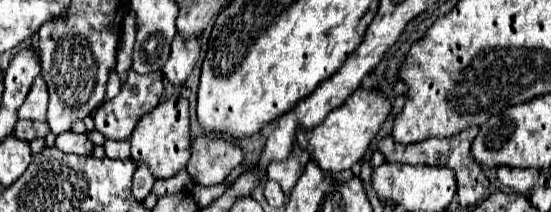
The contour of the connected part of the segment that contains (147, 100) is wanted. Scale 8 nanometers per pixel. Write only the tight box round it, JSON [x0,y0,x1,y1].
[95,70,163,140]

